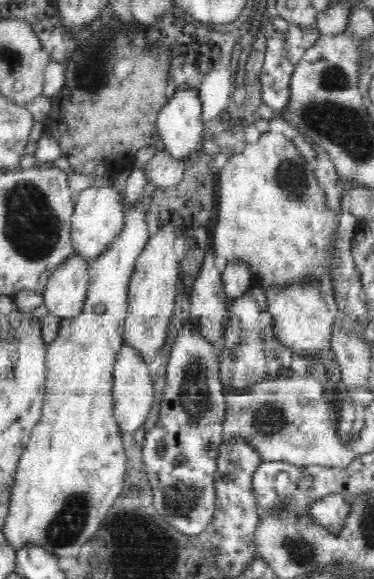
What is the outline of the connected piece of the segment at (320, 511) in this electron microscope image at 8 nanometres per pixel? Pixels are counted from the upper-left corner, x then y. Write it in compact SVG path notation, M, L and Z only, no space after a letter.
M333 494L313 503L309 513L315 523L323 526L330 534L337 535L343 530L351 507L348 499L341 494Z

